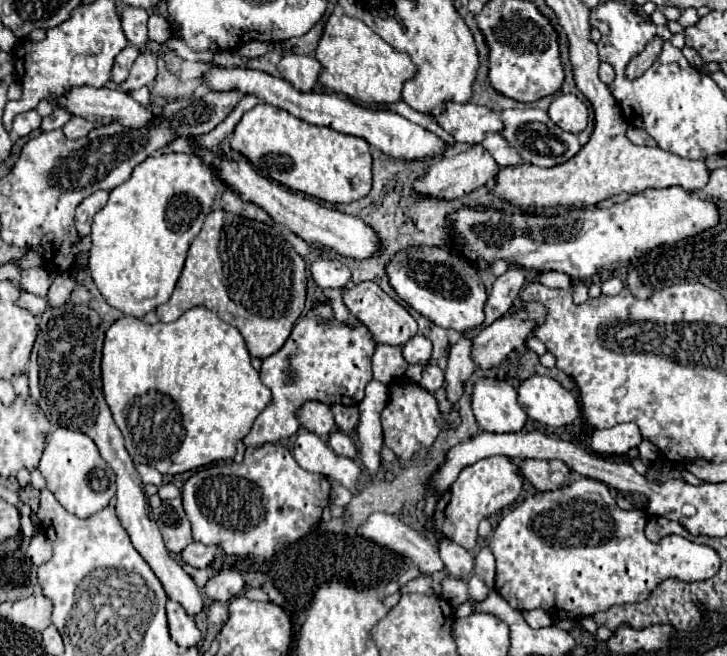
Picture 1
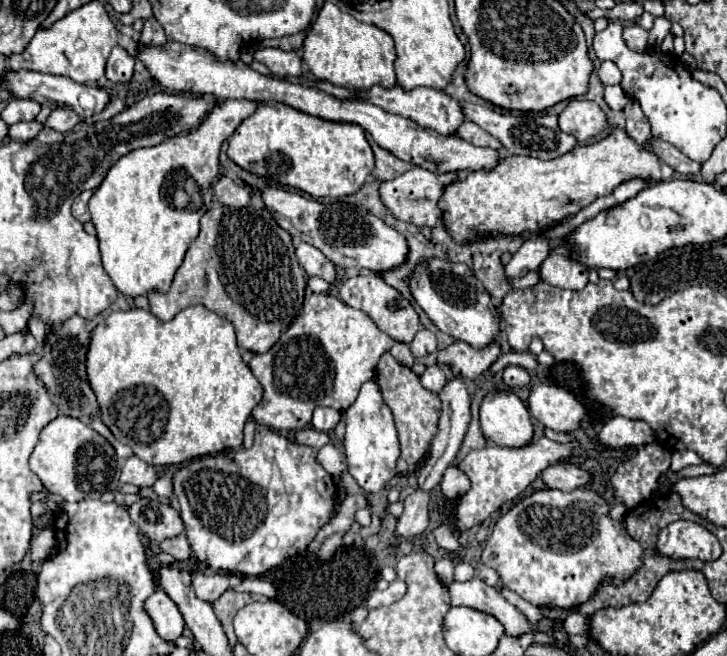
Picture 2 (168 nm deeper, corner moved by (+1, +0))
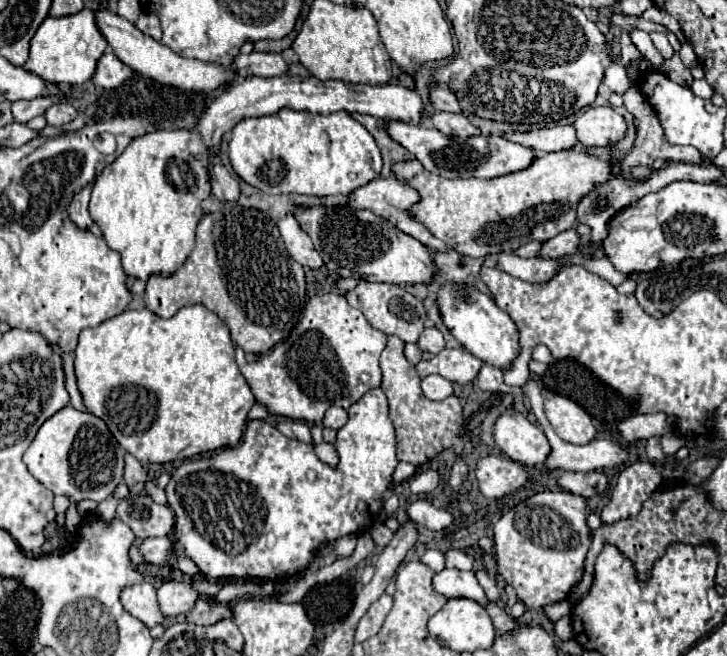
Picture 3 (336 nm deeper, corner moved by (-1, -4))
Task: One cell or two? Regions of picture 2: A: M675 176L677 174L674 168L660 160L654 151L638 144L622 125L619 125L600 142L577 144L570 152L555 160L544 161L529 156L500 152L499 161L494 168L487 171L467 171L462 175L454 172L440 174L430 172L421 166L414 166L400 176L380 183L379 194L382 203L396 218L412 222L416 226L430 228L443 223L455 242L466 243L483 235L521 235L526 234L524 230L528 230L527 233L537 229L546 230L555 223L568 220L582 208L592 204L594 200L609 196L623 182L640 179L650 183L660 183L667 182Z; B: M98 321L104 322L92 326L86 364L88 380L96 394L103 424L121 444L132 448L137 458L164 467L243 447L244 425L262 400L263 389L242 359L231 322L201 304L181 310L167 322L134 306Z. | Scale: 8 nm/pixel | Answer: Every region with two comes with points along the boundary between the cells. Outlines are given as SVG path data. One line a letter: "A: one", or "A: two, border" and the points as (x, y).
A: two, border (461, 175), (439, 198), (441, 222)
B: one

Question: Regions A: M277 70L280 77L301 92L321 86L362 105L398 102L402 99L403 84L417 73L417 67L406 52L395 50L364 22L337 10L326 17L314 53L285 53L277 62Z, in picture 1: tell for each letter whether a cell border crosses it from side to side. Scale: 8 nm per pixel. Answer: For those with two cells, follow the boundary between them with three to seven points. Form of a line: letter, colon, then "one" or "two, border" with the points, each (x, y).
A: two, border (313, 54), (320, 64), (317, 77), (319, 85)

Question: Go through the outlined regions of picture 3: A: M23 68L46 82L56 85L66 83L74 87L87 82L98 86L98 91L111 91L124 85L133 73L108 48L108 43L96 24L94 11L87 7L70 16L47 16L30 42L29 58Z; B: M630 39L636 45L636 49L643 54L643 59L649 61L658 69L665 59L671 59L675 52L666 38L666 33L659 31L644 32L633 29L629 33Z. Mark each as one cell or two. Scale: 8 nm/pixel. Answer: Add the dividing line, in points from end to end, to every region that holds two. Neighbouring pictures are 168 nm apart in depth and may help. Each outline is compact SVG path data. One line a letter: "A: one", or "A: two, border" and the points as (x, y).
A: two, border (108, 48), (95, 63), (90, 82)
B: two, border (649, 33), (648, 35), (655, 49), (664, 59)

